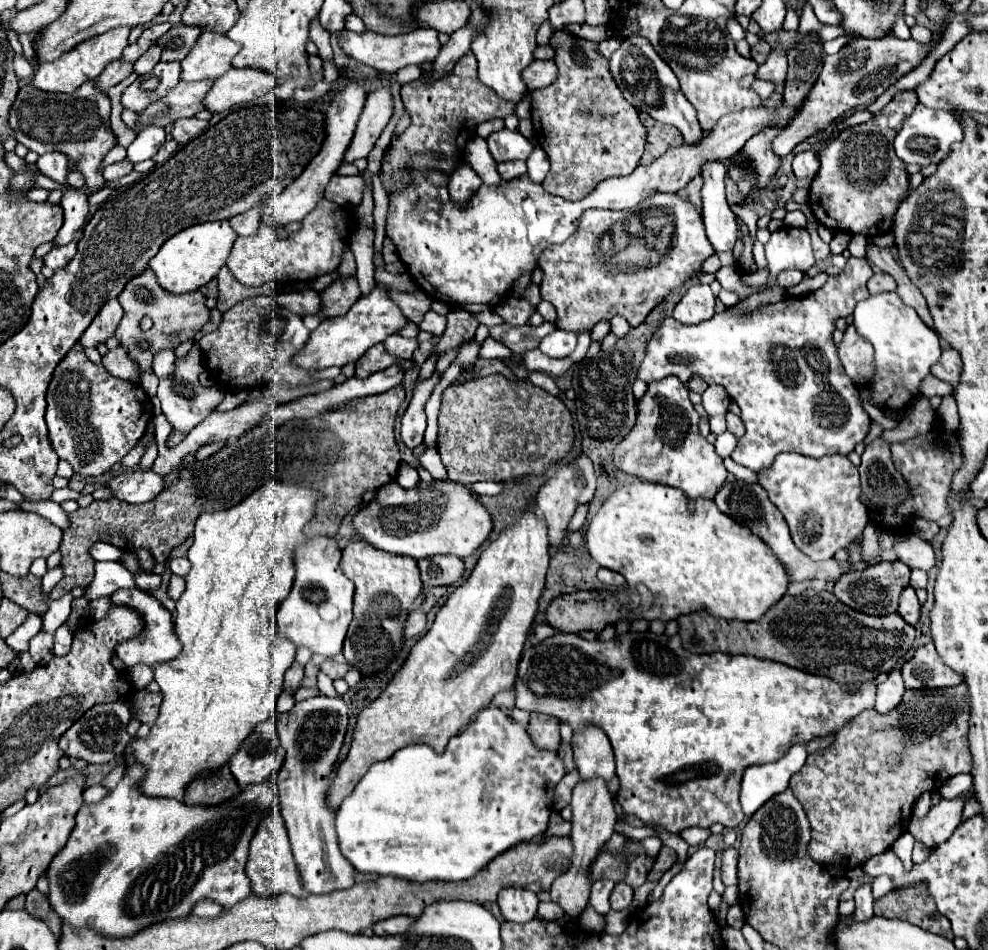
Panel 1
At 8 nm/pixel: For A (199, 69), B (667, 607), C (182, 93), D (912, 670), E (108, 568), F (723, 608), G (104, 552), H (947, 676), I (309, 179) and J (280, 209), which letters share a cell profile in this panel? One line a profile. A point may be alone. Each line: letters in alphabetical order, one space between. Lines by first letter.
A
B F
C
D H
E
G
I J

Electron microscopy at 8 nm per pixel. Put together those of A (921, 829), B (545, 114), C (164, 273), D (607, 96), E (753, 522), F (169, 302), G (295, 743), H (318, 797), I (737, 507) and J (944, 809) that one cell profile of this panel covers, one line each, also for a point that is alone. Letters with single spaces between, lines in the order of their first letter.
A J
B D
C
E I
F
G H

